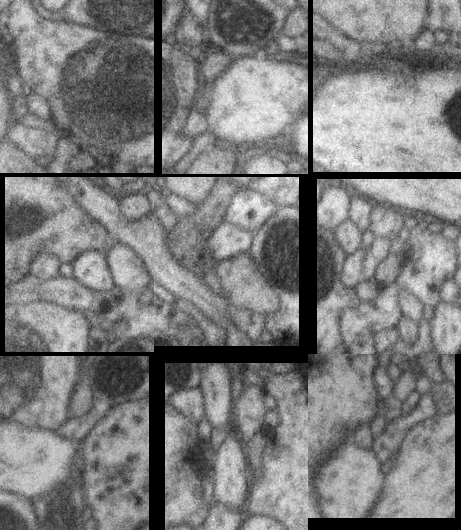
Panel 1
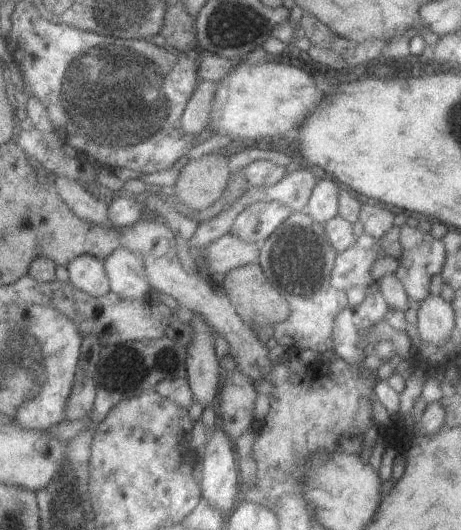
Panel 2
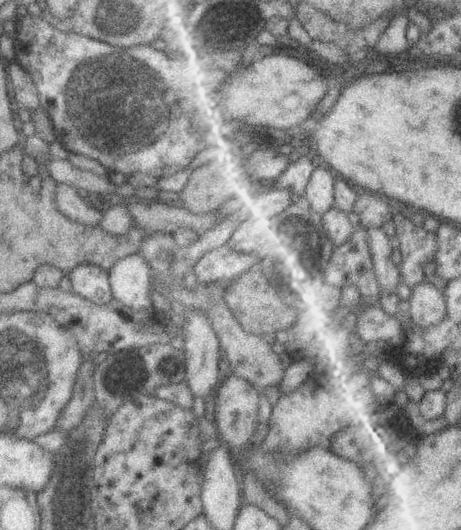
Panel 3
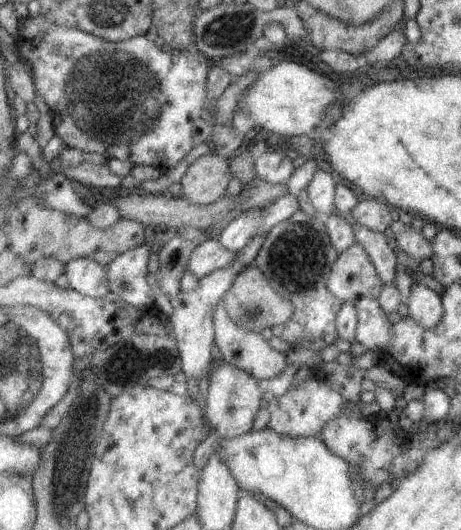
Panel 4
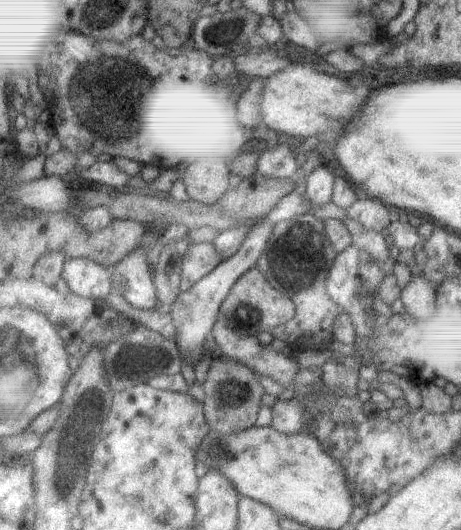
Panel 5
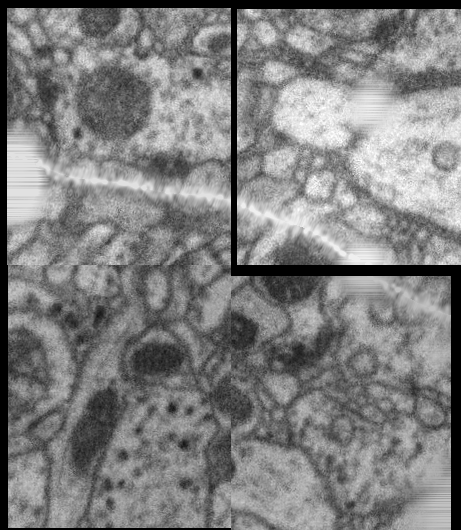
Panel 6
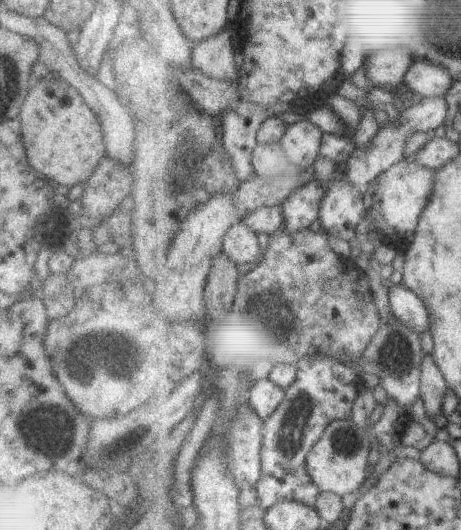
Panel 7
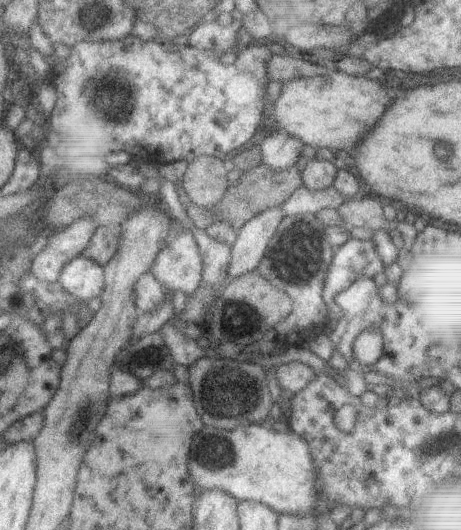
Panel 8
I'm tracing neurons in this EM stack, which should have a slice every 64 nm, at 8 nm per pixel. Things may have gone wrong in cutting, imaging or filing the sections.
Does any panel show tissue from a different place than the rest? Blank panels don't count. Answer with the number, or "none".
7

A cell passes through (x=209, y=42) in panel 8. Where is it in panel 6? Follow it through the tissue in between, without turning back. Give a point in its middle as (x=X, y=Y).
(x=224, y=41)

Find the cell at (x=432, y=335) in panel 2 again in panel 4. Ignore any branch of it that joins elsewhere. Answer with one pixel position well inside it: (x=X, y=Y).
(x=424, y=306)

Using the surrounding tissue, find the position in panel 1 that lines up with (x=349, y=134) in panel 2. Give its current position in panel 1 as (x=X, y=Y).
(x=354, y=129)

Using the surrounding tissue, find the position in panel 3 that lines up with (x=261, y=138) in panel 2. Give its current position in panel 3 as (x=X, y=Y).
(x=258, y=131)

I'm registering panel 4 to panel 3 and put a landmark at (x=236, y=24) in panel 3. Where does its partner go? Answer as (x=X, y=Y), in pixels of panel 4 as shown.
(x=239, y=31)

